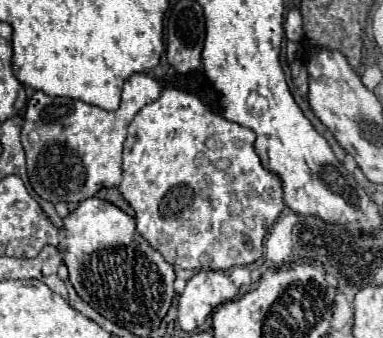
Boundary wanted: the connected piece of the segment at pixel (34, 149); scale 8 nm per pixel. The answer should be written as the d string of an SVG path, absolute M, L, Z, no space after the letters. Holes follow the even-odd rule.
M132 74L126 80L122 104L116 112L106 112L98 106L72 98L52 98L44 92L36 92L28 102L22 126L28 180L34 192L52 204L58 200L78 204L94 196L100 188L118 186L122 180L122 144L126 140L126 128L138 110L160 98L160 94L162 86L148 74ZM28 116L38 116L34 120L34 132L38 138L34 142L30 142Z

